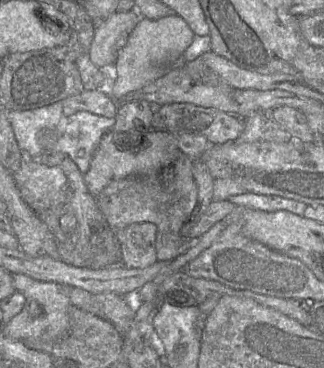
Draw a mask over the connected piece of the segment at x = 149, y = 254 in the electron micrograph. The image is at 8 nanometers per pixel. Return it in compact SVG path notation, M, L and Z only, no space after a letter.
M152 223L131 224L114 234L120 246L120 265L142 269L157 261L154 248L156 227Z

